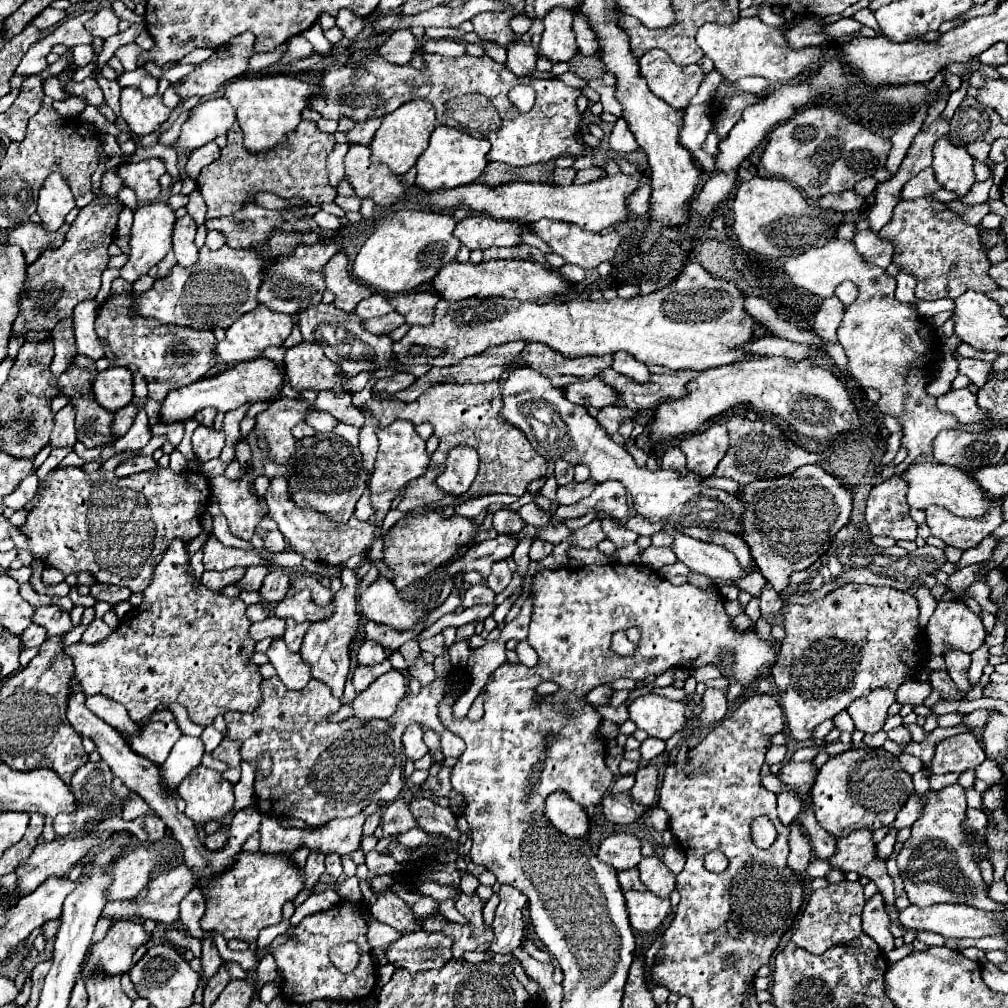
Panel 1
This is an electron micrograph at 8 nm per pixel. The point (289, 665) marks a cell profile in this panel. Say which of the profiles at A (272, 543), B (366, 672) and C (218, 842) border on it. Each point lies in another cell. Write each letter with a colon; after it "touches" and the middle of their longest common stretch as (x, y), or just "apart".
A: apart
B: apart
C: apart

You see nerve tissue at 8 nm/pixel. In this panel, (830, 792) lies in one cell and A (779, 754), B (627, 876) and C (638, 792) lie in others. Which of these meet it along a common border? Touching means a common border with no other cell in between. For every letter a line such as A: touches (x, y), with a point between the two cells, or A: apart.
A: apart
B: apart
C: apart

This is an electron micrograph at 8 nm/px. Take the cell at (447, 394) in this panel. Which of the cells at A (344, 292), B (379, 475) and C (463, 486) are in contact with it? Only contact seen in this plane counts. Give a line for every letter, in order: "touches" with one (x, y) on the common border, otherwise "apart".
A: apart
B: touches (398, 419)
C: touches (445, 464)

